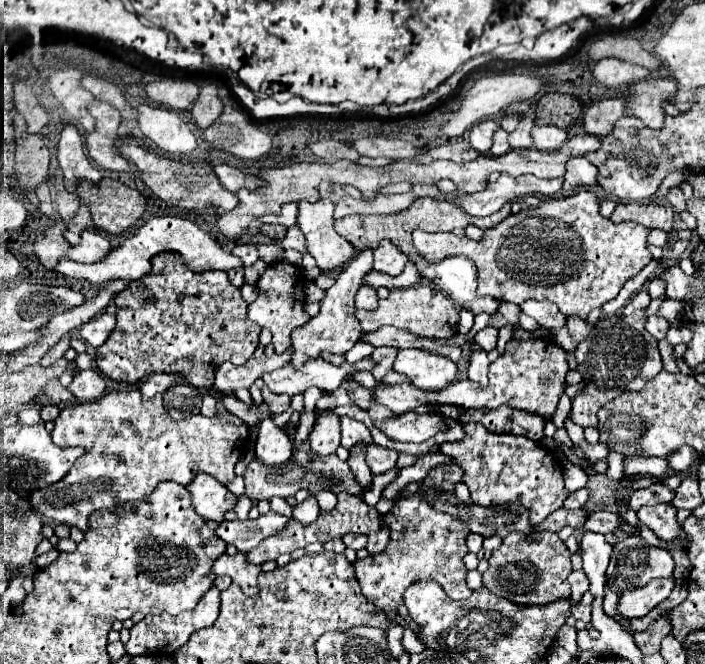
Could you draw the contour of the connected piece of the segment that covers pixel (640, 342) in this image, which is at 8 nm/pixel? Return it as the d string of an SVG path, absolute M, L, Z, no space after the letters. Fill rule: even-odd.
M645 310L631 316L607 316L595 322L595 334L583 340L575 352L581 374L599 374L599 384L587 380L587 388L573 400L571 420L583 428L597 426L597 410L625 390L641 390L645 382L663 370L657 340L645 330ZM607 334L607 338L605 338Z

